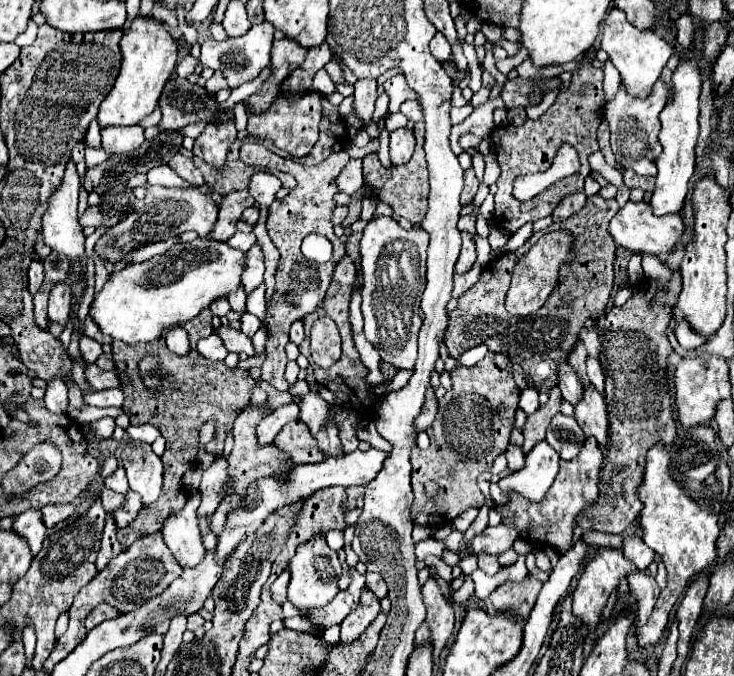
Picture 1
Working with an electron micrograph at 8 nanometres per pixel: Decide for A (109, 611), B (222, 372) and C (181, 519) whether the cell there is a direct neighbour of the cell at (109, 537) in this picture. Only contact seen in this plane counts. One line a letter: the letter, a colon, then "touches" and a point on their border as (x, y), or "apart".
A: apart
B: touches (118, 539)
C: apart

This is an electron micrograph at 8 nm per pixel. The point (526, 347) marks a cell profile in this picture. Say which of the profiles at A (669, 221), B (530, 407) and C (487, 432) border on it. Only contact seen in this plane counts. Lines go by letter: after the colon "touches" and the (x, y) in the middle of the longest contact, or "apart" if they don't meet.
A: touches (609, 230)
B: touches (530, 387)
C: touches (509, 363)

